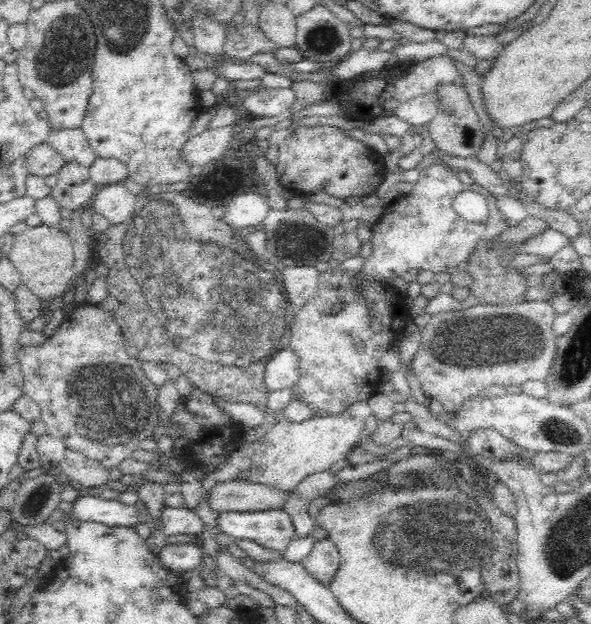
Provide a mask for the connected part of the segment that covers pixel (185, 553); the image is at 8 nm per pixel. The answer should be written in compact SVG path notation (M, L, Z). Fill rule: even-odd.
M188 543L168 544L158 553L159 562L169 570L176 573L185 573L188 570L197 570L203 567L201 556L202 547Z

